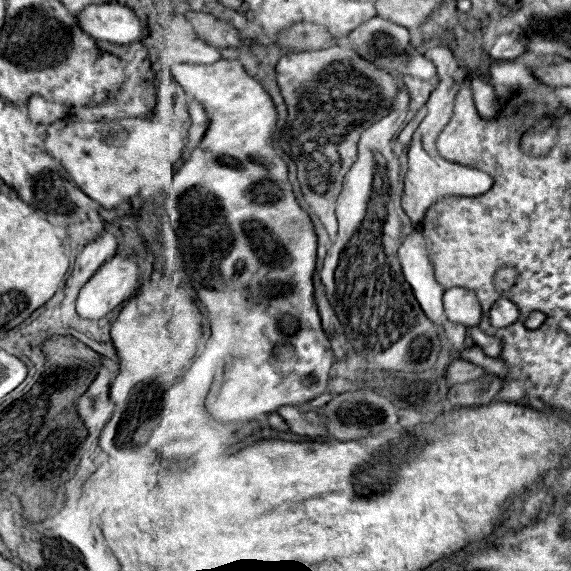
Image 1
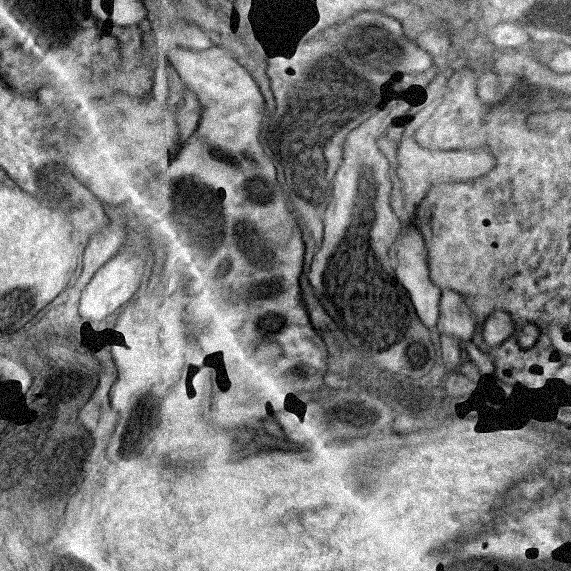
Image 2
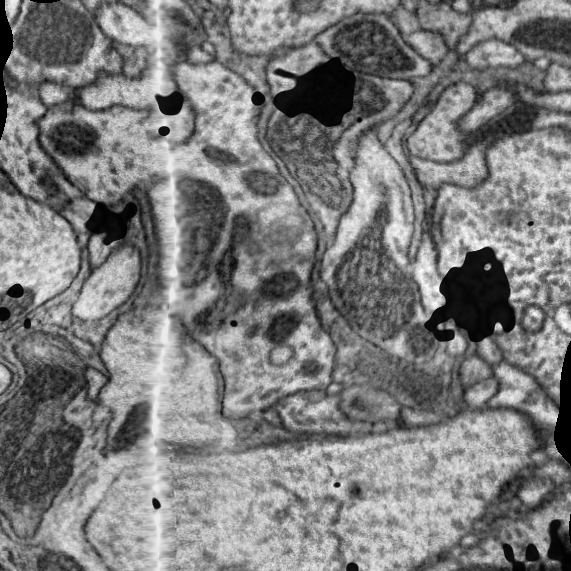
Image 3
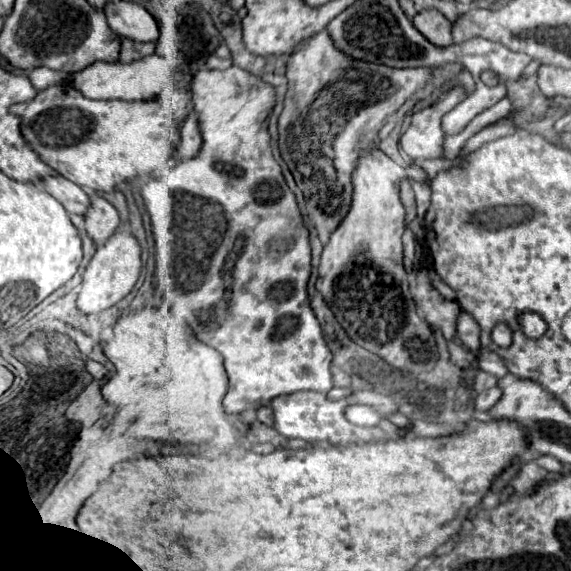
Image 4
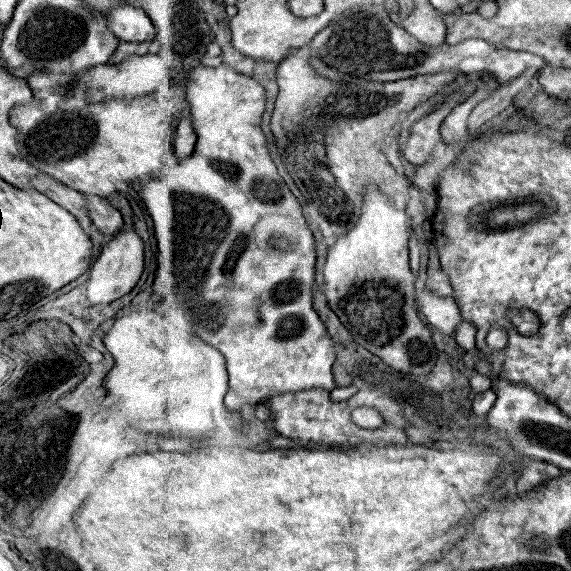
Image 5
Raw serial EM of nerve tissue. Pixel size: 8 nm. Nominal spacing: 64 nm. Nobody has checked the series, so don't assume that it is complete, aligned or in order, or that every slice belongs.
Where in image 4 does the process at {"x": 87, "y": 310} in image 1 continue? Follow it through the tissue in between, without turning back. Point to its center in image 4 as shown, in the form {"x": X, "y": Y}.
{"x": 113, "y": 273}

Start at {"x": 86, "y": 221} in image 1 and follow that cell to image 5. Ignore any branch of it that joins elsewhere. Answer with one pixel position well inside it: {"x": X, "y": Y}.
{"x": 62, "y": 195}

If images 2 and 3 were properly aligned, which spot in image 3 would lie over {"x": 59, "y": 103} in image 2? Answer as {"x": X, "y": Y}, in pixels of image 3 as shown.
{"x": 58, "y": 106}

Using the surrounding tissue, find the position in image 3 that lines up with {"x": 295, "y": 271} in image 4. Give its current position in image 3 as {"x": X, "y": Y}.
{"x": 301, "y": 262}

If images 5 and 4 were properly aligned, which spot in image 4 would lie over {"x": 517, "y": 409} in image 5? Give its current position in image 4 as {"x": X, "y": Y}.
{"x": 522, "y": 405}

